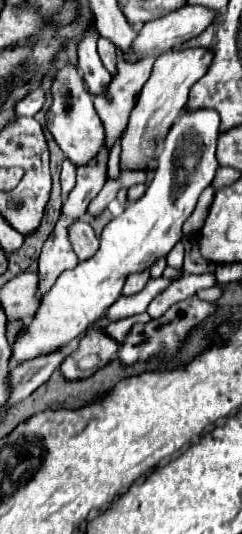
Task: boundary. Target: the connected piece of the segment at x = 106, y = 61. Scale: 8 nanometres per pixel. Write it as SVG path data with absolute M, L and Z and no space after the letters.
M101 36L99 42L97 42L97 50L99 50L99 56L101 56L103 66L105 66L111 74L115 74L115 64L117 64L117 60L115 60L113 42L111 42L111 40L105 40L105 38Z

